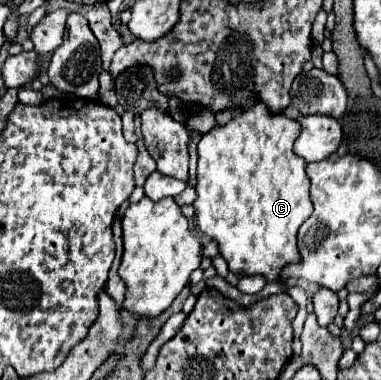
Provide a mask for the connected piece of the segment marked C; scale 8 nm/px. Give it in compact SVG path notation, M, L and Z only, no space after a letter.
M263 101L251 109L237 113L229 123L215 125L199 141L199 165L197 165L197 201L195 207L195 231L213 237L219 243L221 255L229 263L233 273L265 275L267 281L279 279L279 271L287 263L295 263L297 255L297 231L303 221L313 213L309 201L309 175L307 163L293 153L293 143L301 133L297 119L283 113L271 113Z

